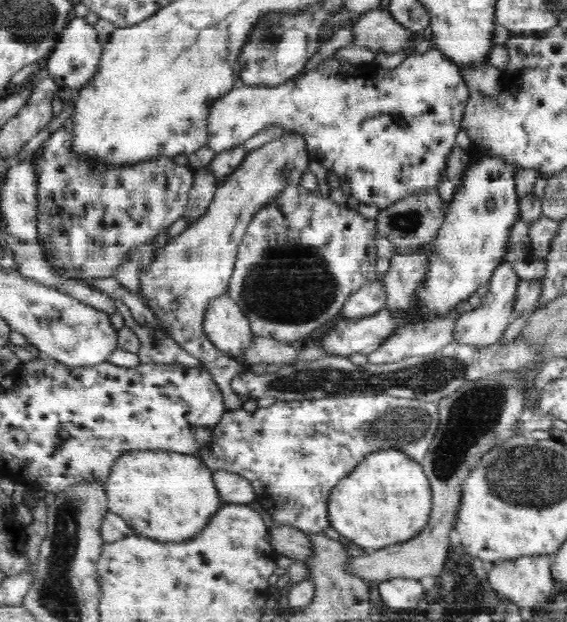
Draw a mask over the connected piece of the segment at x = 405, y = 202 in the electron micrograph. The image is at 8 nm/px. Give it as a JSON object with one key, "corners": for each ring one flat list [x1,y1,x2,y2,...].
{"corners":[[436,186,429,187,423,192,407,195,399,200,392,203,390,207,379,211,380,213,375,219,376,232,379,231,386,239,389,239,393,249,400,254,421,252,421,245,434,240,437,236,440,226,445,221,444,209,447,204,440,196]]}

